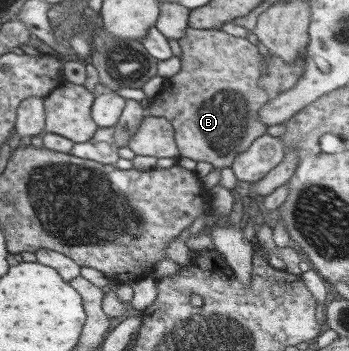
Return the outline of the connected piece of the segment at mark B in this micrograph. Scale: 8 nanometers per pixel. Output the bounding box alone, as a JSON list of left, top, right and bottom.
[149,26,276,169]

